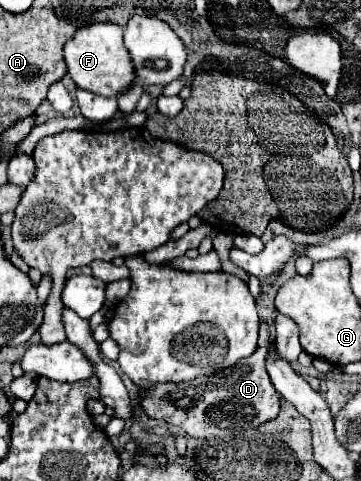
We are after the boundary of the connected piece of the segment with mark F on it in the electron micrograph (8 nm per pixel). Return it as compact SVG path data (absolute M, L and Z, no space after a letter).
M94 22L78 28L76 34L64 44L64 60L76 86L100 96L118 96L136 78L128 50L122 44L122 28L110 22Z

